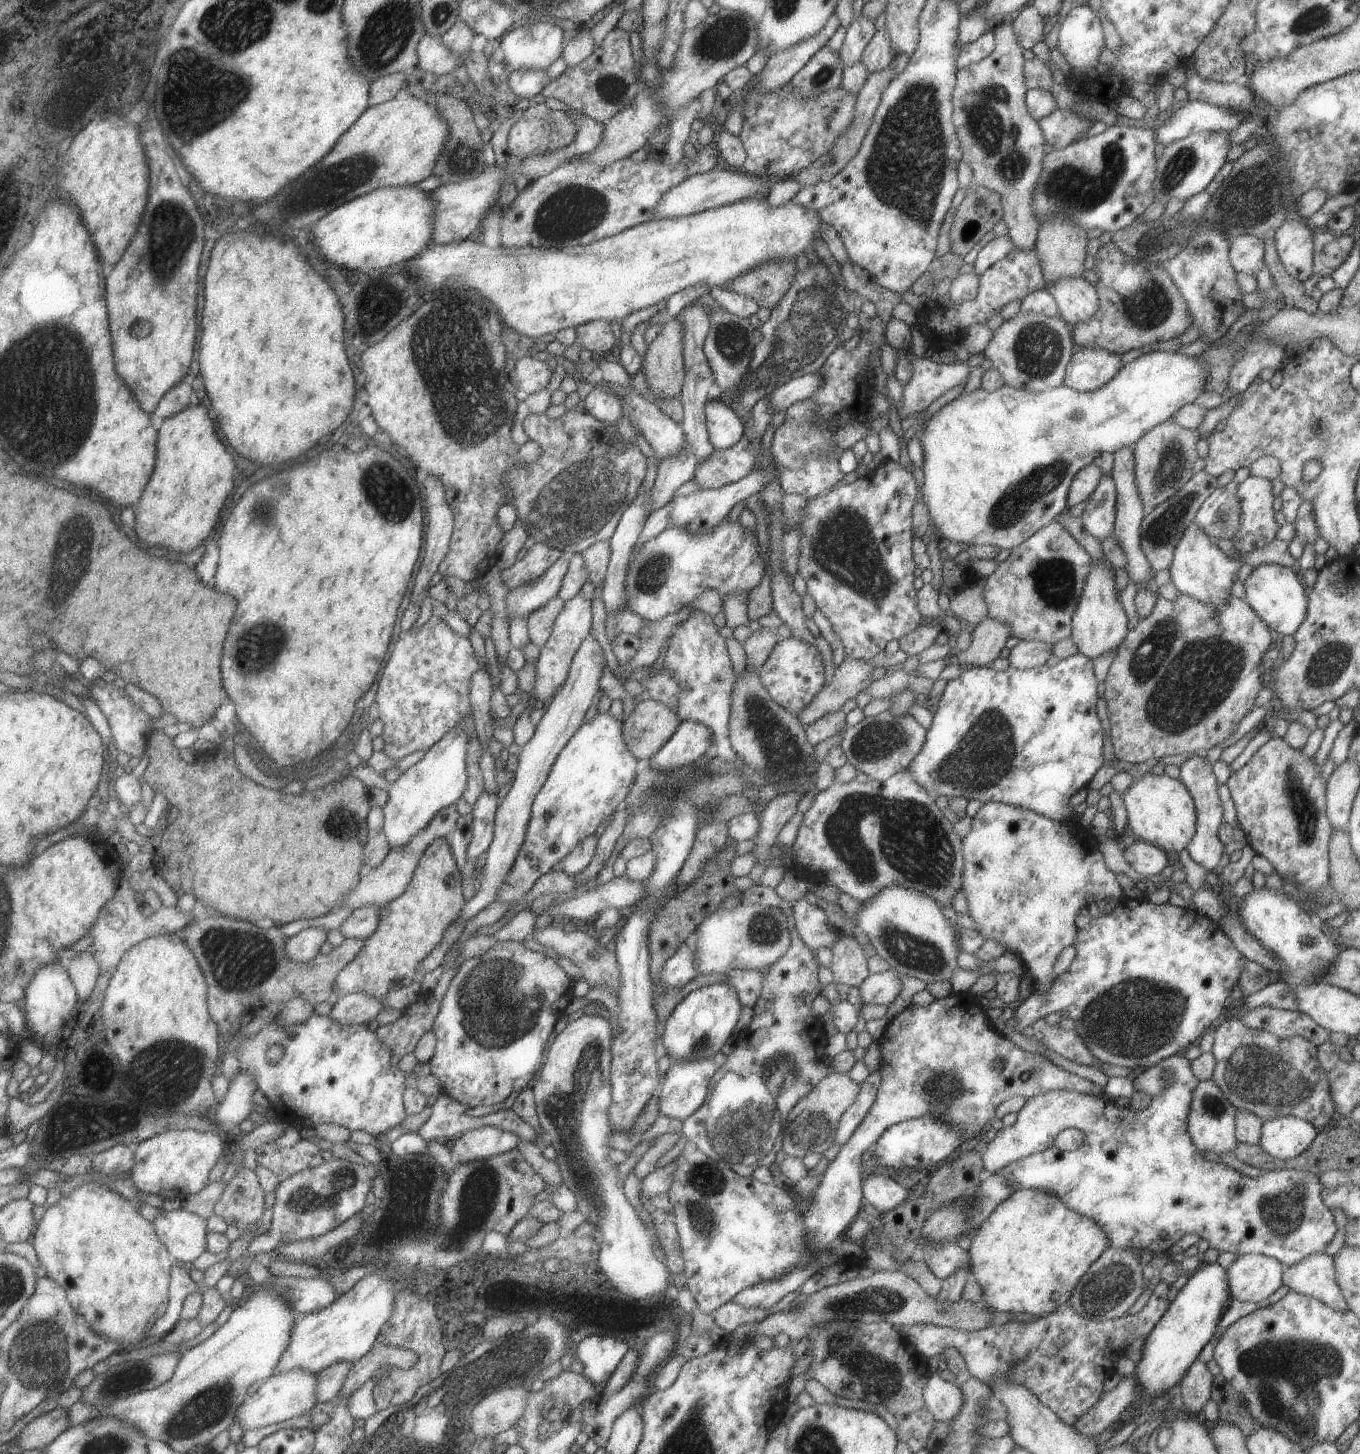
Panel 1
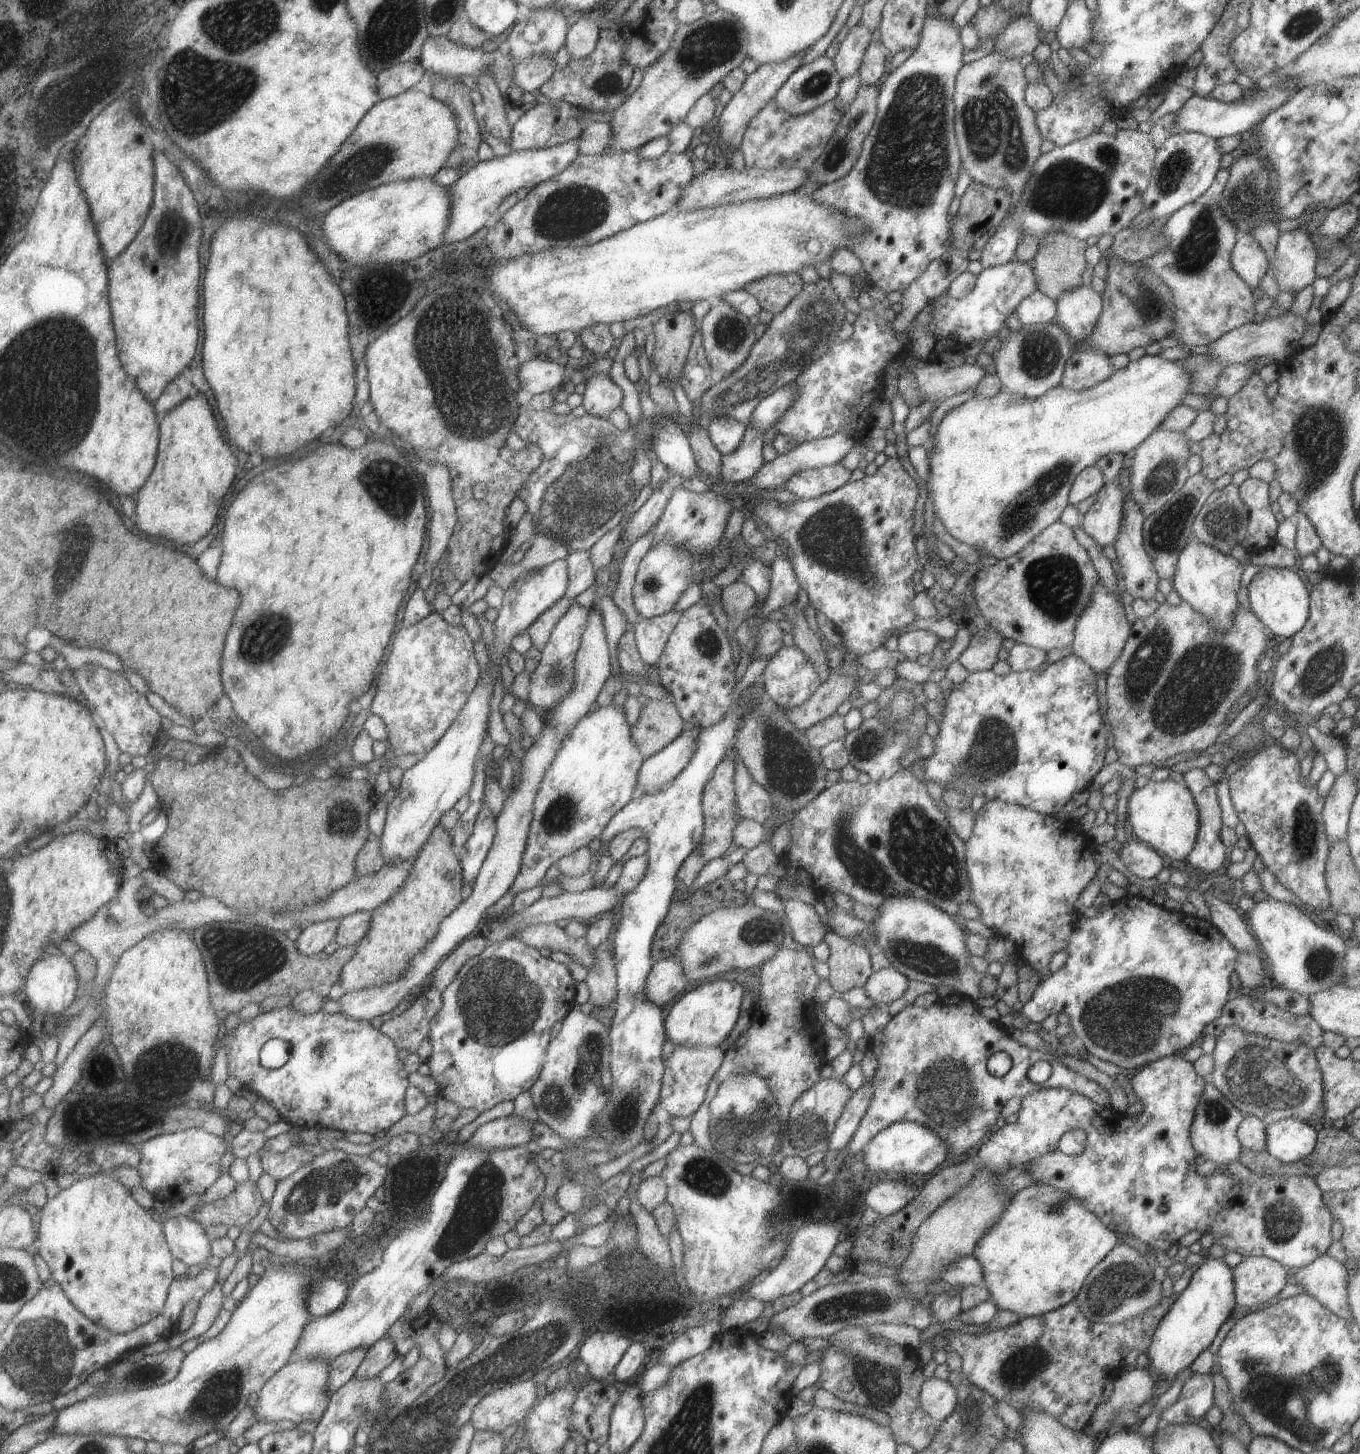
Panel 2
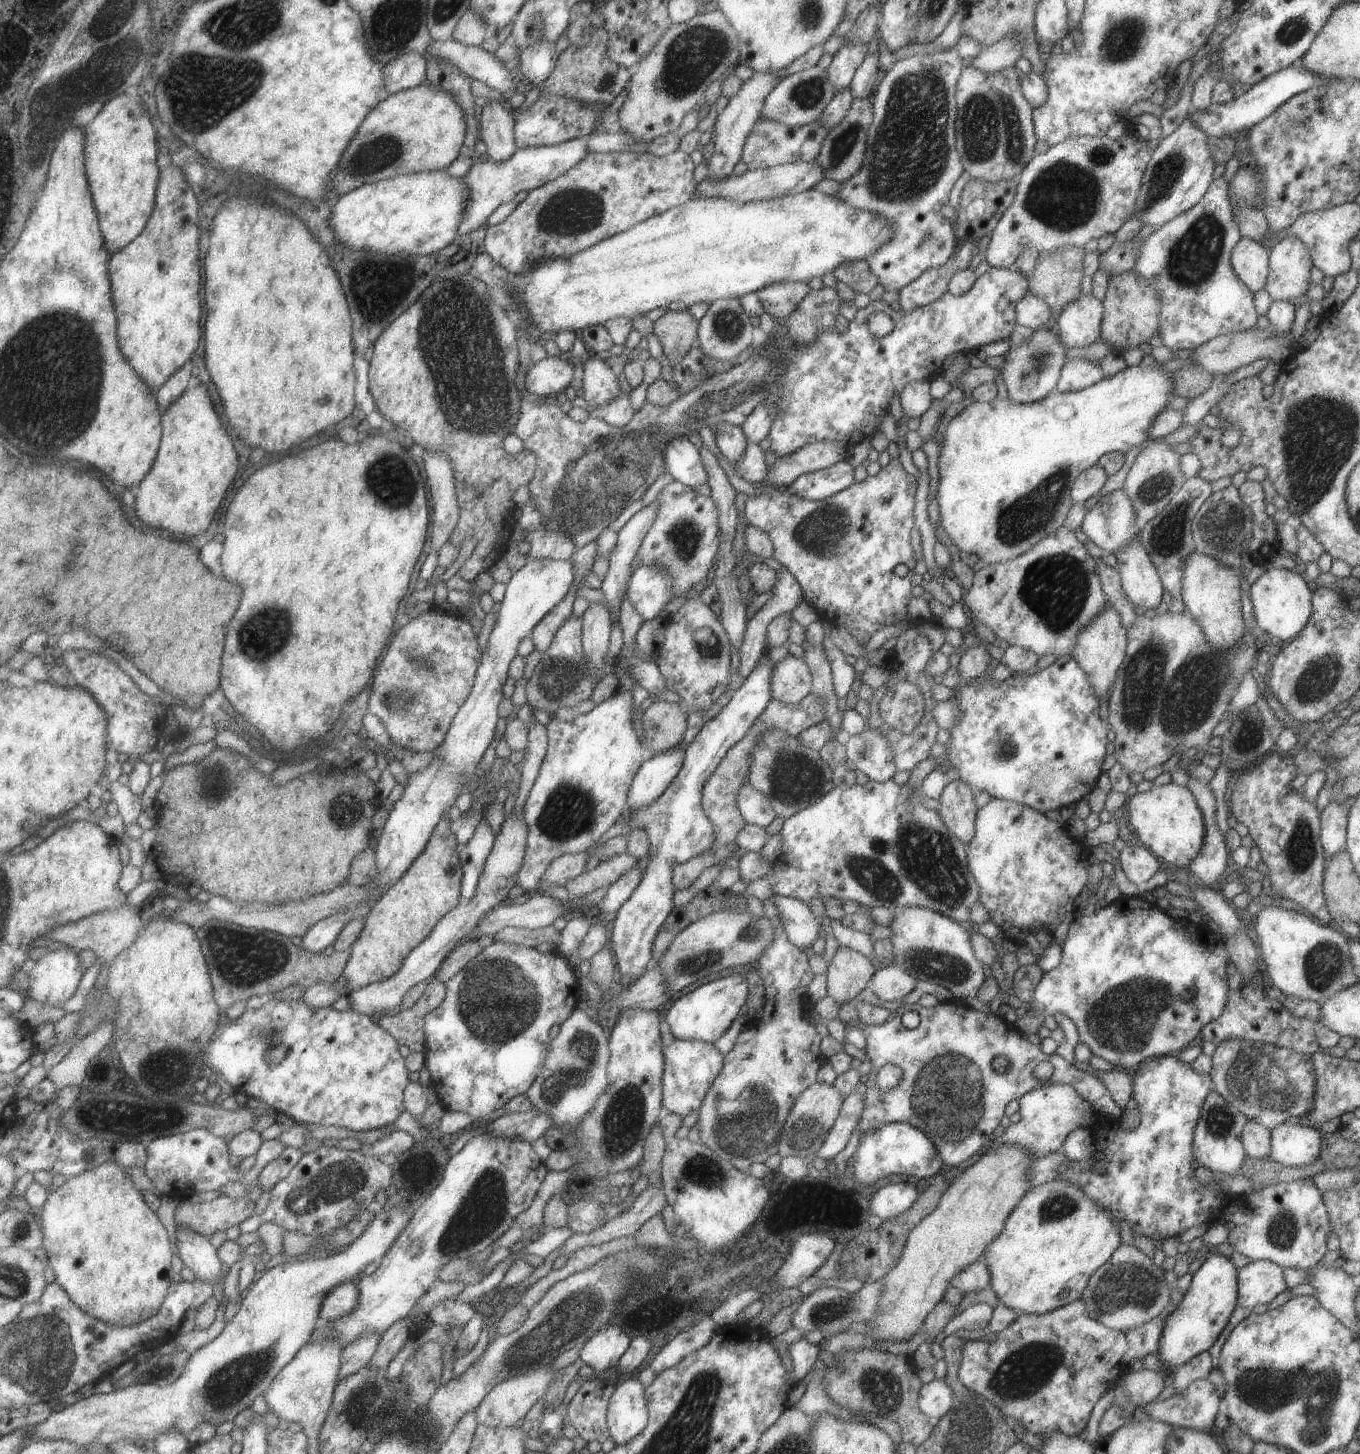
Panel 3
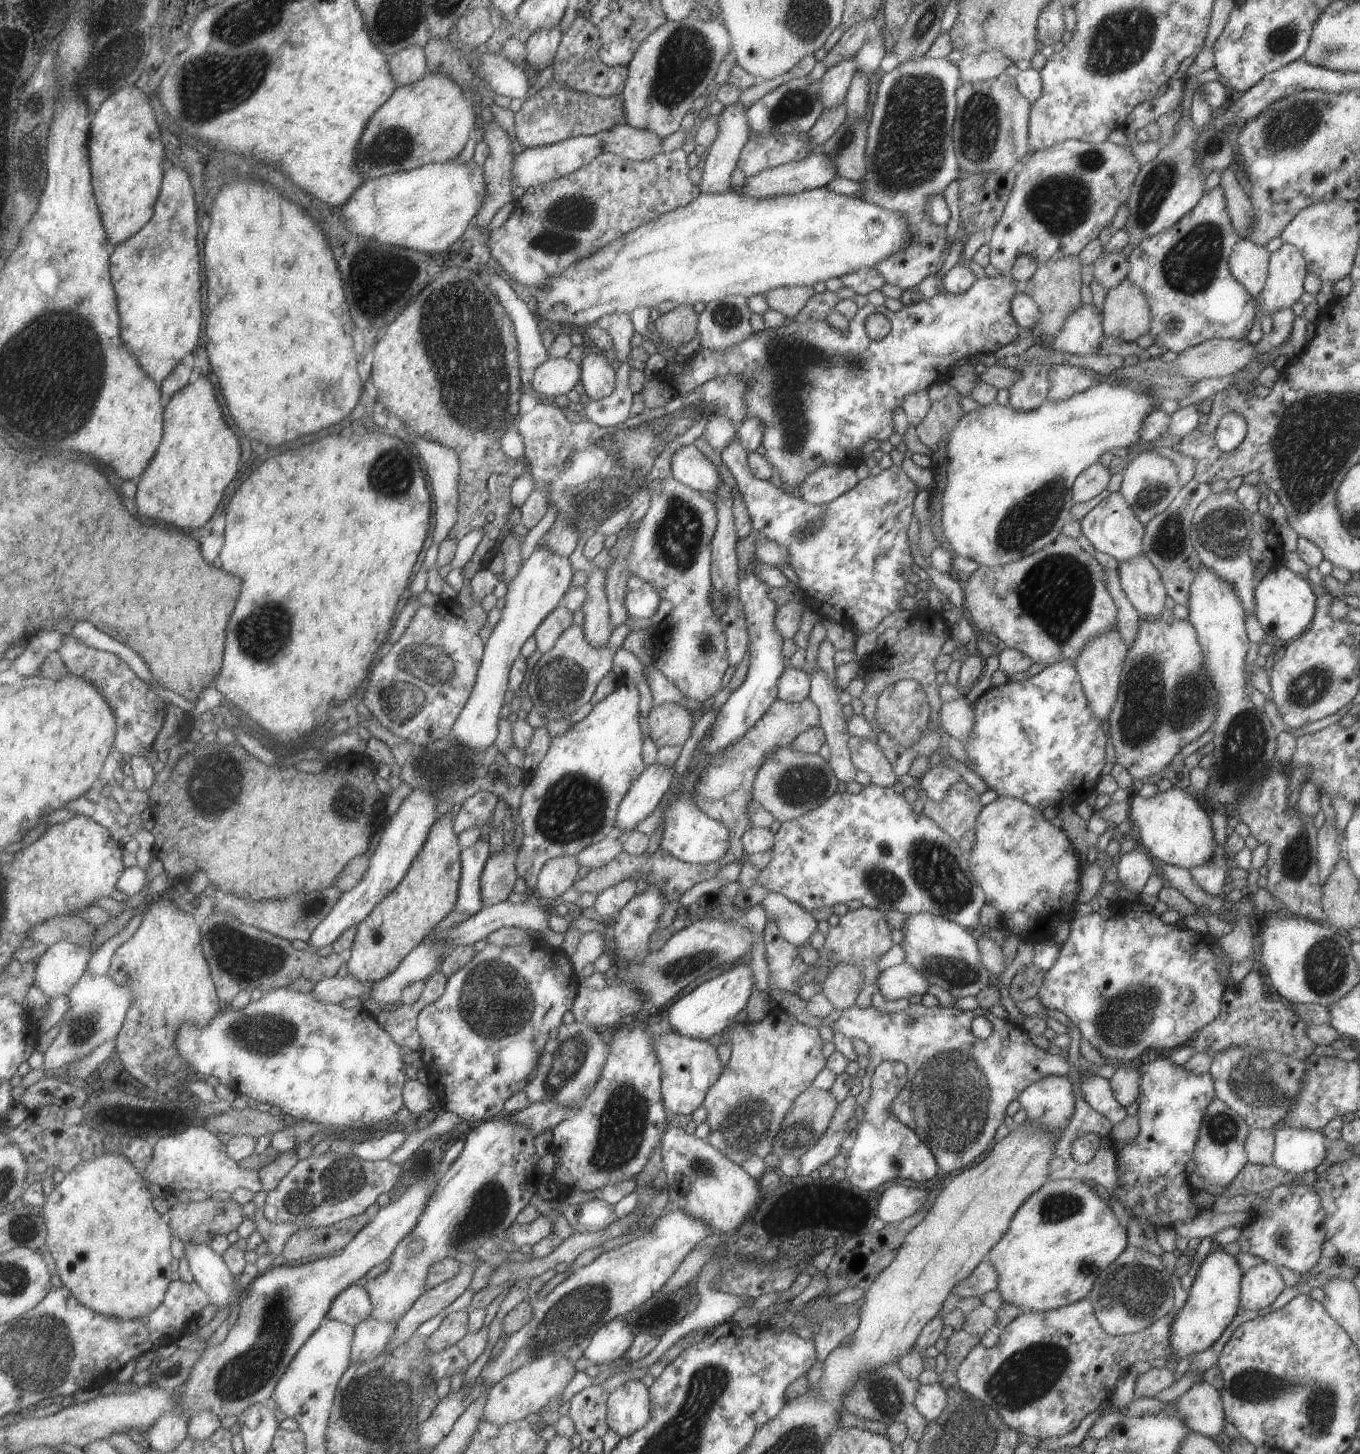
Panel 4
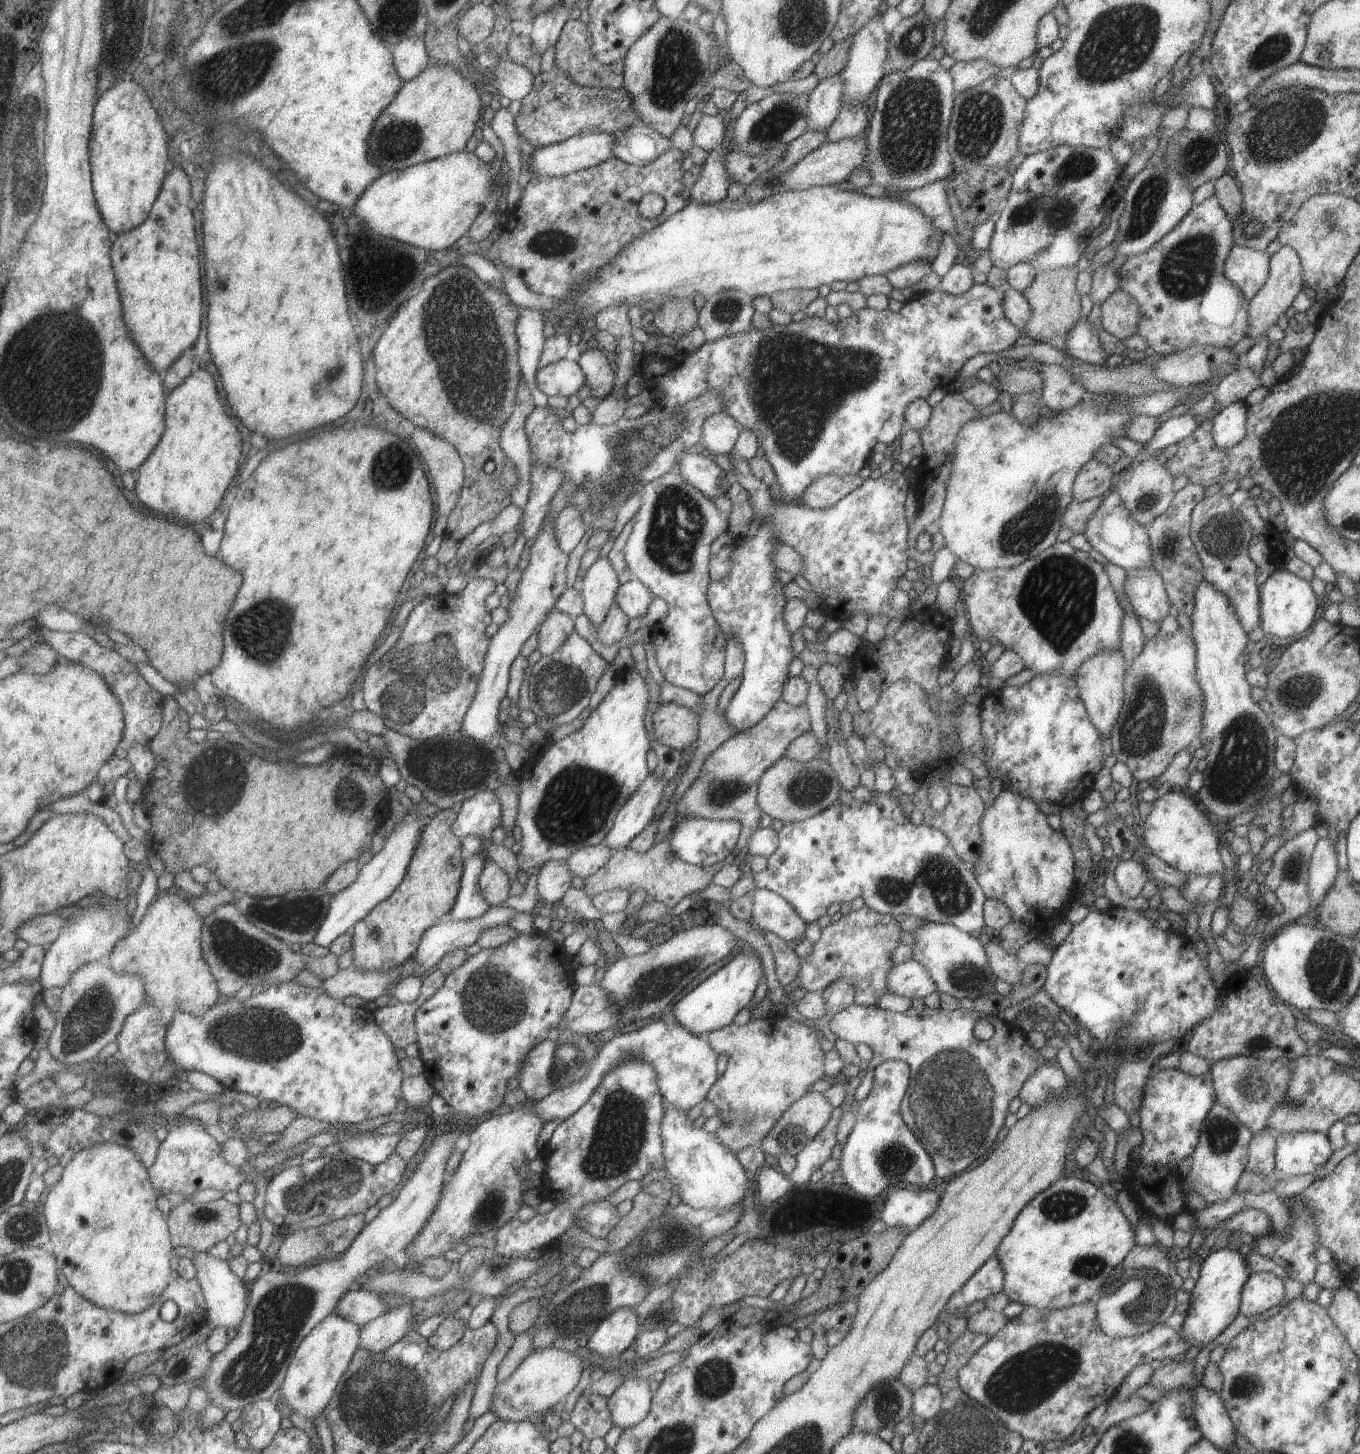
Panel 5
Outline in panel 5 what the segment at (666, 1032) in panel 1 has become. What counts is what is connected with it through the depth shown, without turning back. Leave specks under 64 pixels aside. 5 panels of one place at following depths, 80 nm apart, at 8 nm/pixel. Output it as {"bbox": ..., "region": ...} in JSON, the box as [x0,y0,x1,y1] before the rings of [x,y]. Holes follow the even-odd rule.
{"bbox":[671,952,761,1036],"region":[[[735,952],[734,958],[717,970],[713,975],[697,984],[688,994],[682,996],[674,1006],[671,1014],[677,1024],[697,1036],[723,1028],[732,1022],[733,1016],[743,1007],[747,1007],[753,991],[761,976],[760,960],[751,952]]]}

